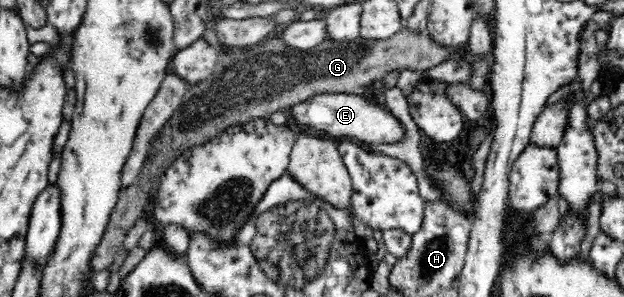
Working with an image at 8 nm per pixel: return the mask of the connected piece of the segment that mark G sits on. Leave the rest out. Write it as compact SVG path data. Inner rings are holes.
M212 25L206 28L202 39L217 50L214 73L207 80L190 86L190 90L186 91L181 108L161 130L159 138L152 146L151 155L148 156L147 162L144 163L143 171L140 172L136 183L119 193L117 203L110 213L108 224L104 229L104 234L101 236L101 241L90 253L87 262L90 271L102 272L102 270L108 270L114 262L114 256L118 252L118 248L123 245L128 231L134 226L136 219L145 212L146 206L151 202L151 199L158 194L161 180L167 174L168 167L190 147L204 144L212 137L218 136L220 131L232 125L245 123L251 119L270 118L273 113L294 107L300 102L309 100L311 96L324 93L359 95L360 92L357 92L357 89L369 86L375 81L383 80L384 76L392 71L400 72L408 69L410 71L424 72L442 64L442 62L460 56L456 53L455 48L439 44L429 32L416 31L416 29L410 27L403 28L395 36L384 40L364 39L360 35L352 41L327 39L308 50L291 48L283 38L277 36L258 41L256 44L248 46L248 48L227 48L224 44L220 44Z

